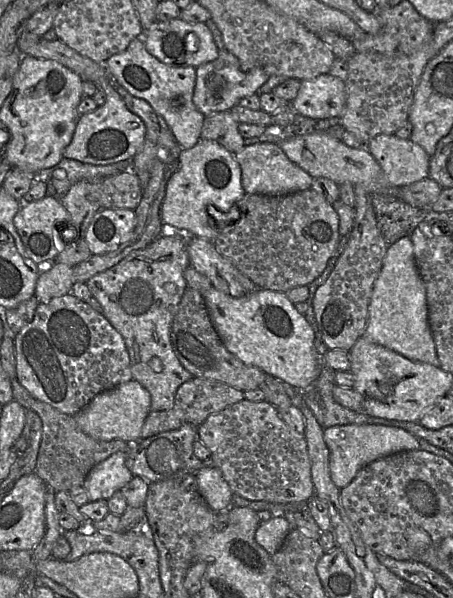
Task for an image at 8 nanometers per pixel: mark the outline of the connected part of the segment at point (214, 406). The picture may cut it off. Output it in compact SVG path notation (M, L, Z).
M193 377L178 388L172 409L151 411L148 414L141 429L141 439L151 437L161 432L178 429L186 423L199 427L208 416L218 413L228 406L238 403L244 399L244 392L223 382Z

